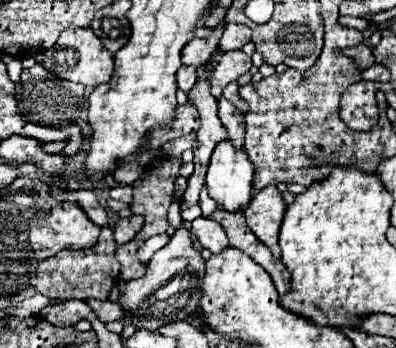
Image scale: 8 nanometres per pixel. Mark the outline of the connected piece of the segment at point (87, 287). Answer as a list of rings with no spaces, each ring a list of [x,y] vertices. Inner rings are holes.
[[[102,226],[100,240],[94,248],[80,250],[80,252],[62,250],[52,258],[42,260],[36,274],[30,278],[30,286],[34,286],[36,292],[44,294],[50,300],[70,300],[70,298],[106,300],[110,288],[116,284],[118,274],[120,274],[120,264],[118,264],[114,252],[116,252],[114,232],[110,226]]]

